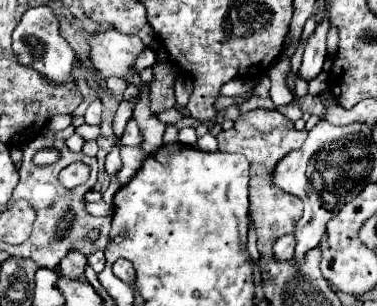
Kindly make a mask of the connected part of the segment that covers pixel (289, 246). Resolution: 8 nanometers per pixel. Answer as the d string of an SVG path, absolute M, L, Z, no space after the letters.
M285 234L275 242L275 258L277 260L291 260L295 252L295 236Z

